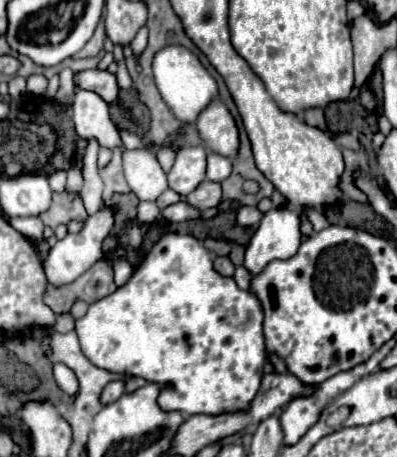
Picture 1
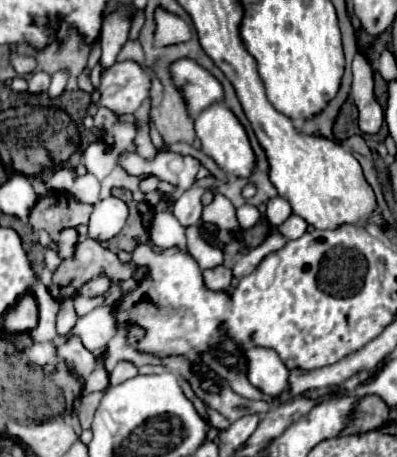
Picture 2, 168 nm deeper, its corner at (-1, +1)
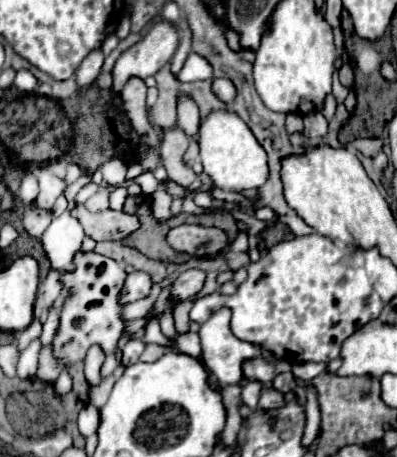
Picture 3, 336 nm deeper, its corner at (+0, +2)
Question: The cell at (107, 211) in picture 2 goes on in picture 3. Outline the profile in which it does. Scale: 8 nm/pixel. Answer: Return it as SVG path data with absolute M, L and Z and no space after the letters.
M115 186L111 192L111 210L123 210L123 202L127 198L127 190L123 186Z

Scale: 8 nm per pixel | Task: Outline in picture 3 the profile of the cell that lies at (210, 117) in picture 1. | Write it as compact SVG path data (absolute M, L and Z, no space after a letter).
M213 110L203 120L199 130L199 148L201 148L201 162L205 174L211 176L213 184L221 190L253 190L265 184L267 180L267 154L261 144L255 140L253 132L237 114L229 110Z

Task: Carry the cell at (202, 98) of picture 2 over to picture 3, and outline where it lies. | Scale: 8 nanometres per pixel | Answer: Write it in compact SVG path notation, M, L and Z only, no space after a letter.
M215 78L213 80L213 94L227 106L233 104L233 98L235 98L235 86L233 82L229 82L227 78Z

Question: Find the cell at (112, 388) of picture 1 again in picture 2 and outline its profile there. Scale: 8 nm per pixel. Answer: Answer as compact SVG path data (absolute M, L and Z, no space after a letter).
M120 361L120 363L114 367L114 371L110 373L110 385L122 383L122 381L134 377L134 375L138 375L138 369L134 367L134 363L130 363L130 361Z

